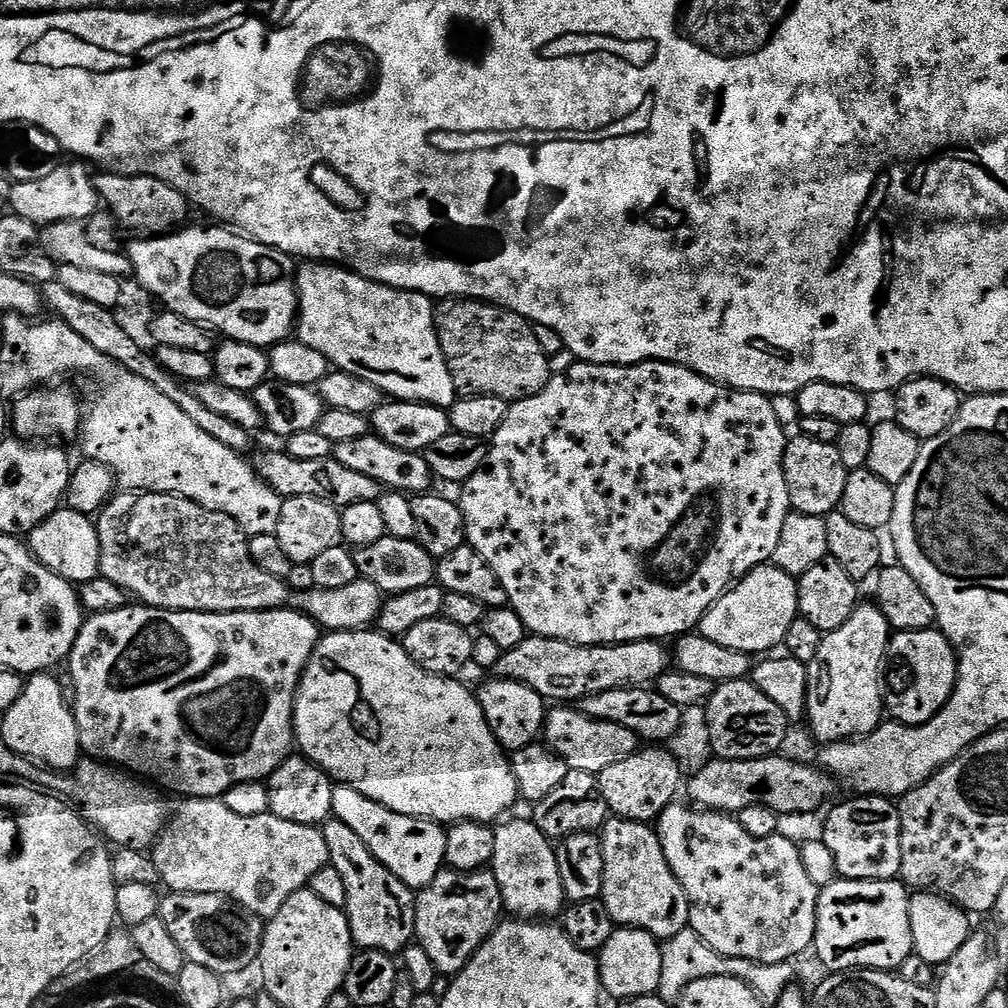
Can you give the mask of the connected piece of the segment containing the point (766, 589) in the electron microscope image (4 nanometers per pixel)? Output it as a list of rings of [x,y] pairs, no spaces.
[[[769,562],[759,564],[721,594],[700,620],[698,632],[710,638],[710,642],[718,642],[718,646],[726,646],[729,650],[768,654],[783,645],[790,622],[799,616],[797,577],[786,574],[786,570]]]

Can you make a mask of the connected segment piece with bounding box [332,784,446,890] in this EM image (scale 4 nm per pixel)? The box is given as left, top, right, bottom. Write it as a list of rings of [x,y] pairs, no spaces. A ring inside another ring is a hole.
[[[349,784],[333,787],[332,816],[346,822],[346,826],[350,826],[350,830],[354,830],[354,834],[358,834],[362,842],[366,842],[366,850],[370,850],[370,854],[374,854],[374,858],[378,858],[378,862],[382,862],[382,866],[386,866],[386,870],[390,870],[390,874],[394,874],[408,888],[413,890],[425,888],[430,882],[434,882],[436,875],[445,867],[446,831],[434,820],[398,814],[366,798],[366,794],[358,794],[358,790],[354,790]]]

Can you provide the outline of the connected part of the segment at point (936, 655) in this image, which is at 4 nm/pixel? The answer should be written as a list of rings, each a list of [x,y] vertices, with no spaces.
[[[935,627],[913,632],[893,631],[888,641],[886,660],[882,691],[887,715],[897,724],[924,724],[934,719],[956,688],[958,661],[944,633]]]

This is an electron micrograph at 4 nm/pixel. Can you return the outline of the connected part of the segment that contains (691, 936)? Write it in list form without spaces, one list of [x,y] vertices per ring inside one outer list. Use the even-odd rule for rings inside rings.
[[[689,926],[678,934],[674,934],[669,940],[663,941],[662,982],[658,995],[661,1000],[665,1000],[669,1006],[672,1006],[679,1001],[686,986],[690,986],[702,978],[729,976],[735,980],[741,980],[744,984],[749,984],[761,997],[772,998],[777,995],[778,989],[781,987],[780,979],[783,978],[784,971],[783,967],[775,964],[762,966],[758,962],[750,962],[746,958],[730,958],[726,954],[718,954],[718,950],[706,946],[706,942],[702,942],[699,934]]]

